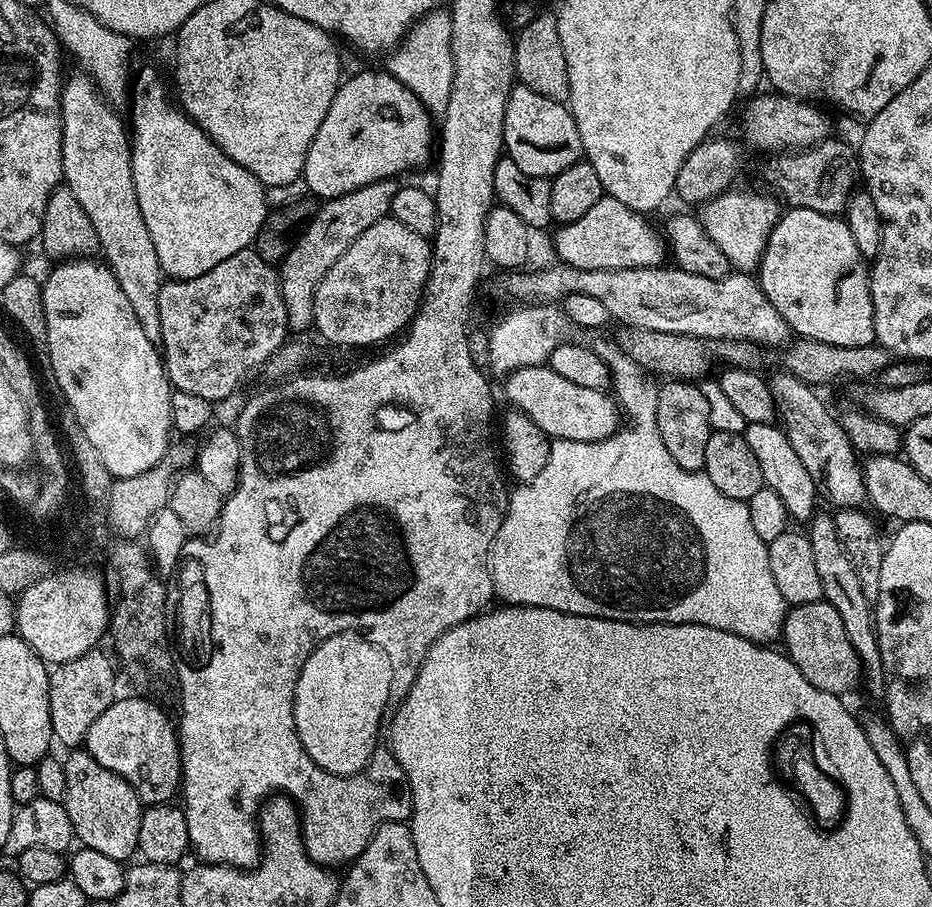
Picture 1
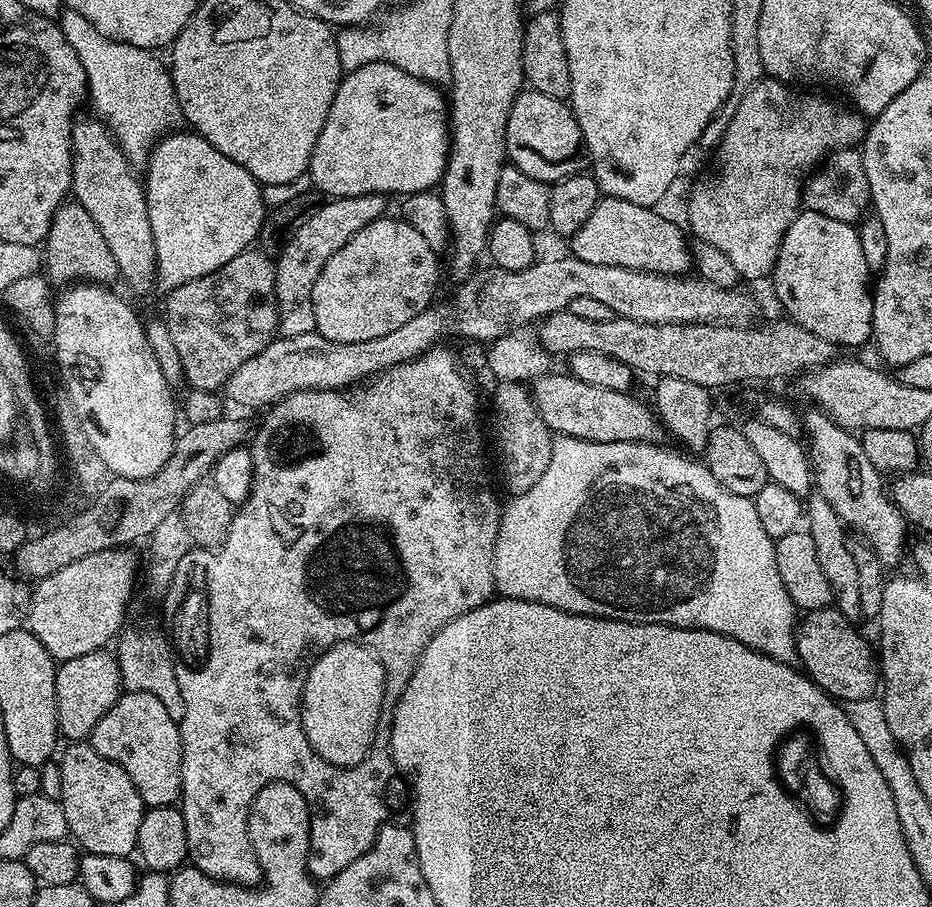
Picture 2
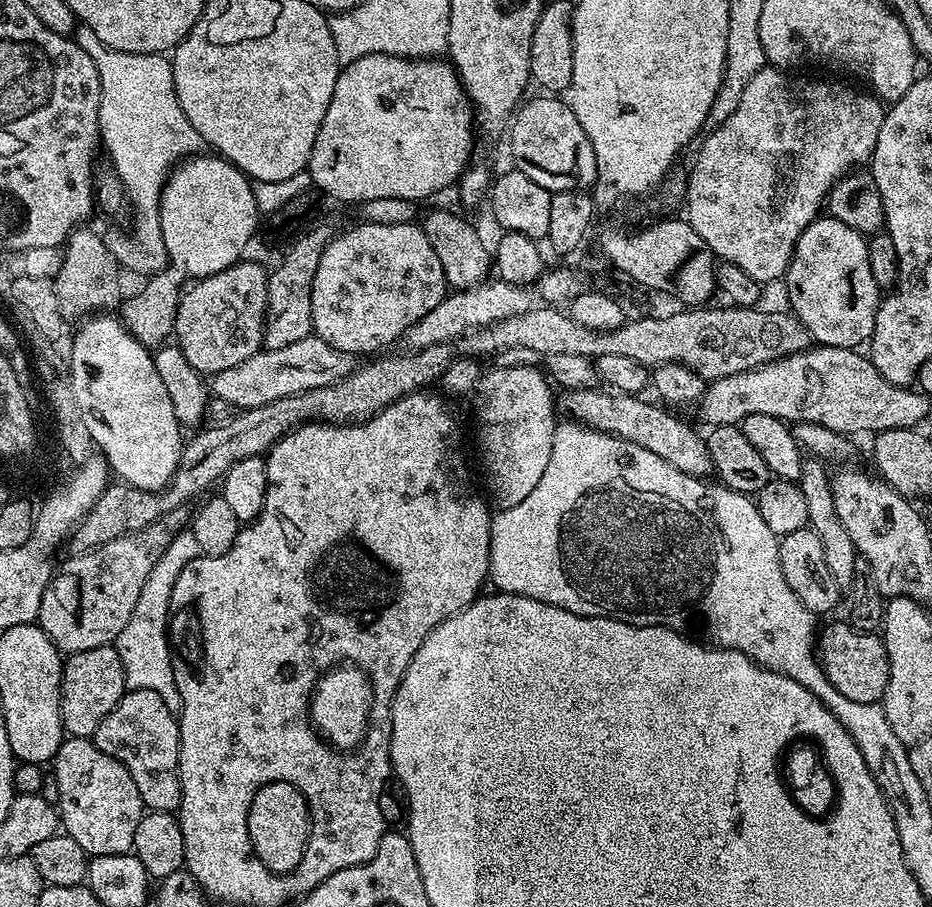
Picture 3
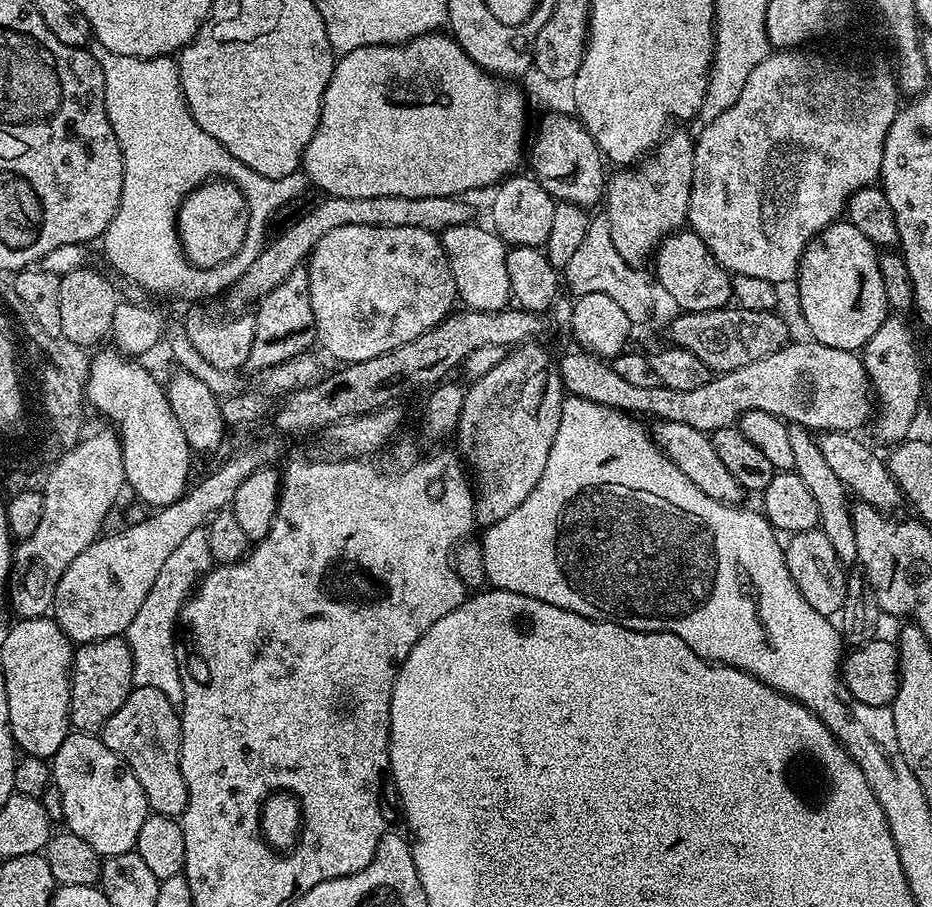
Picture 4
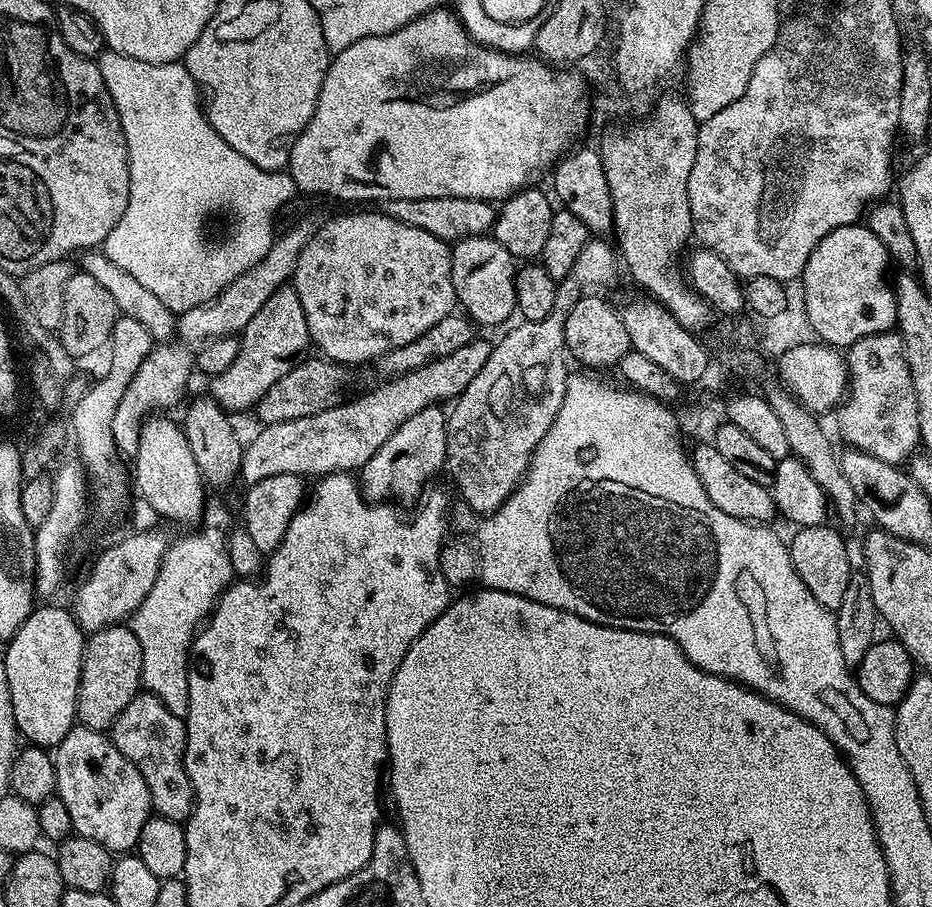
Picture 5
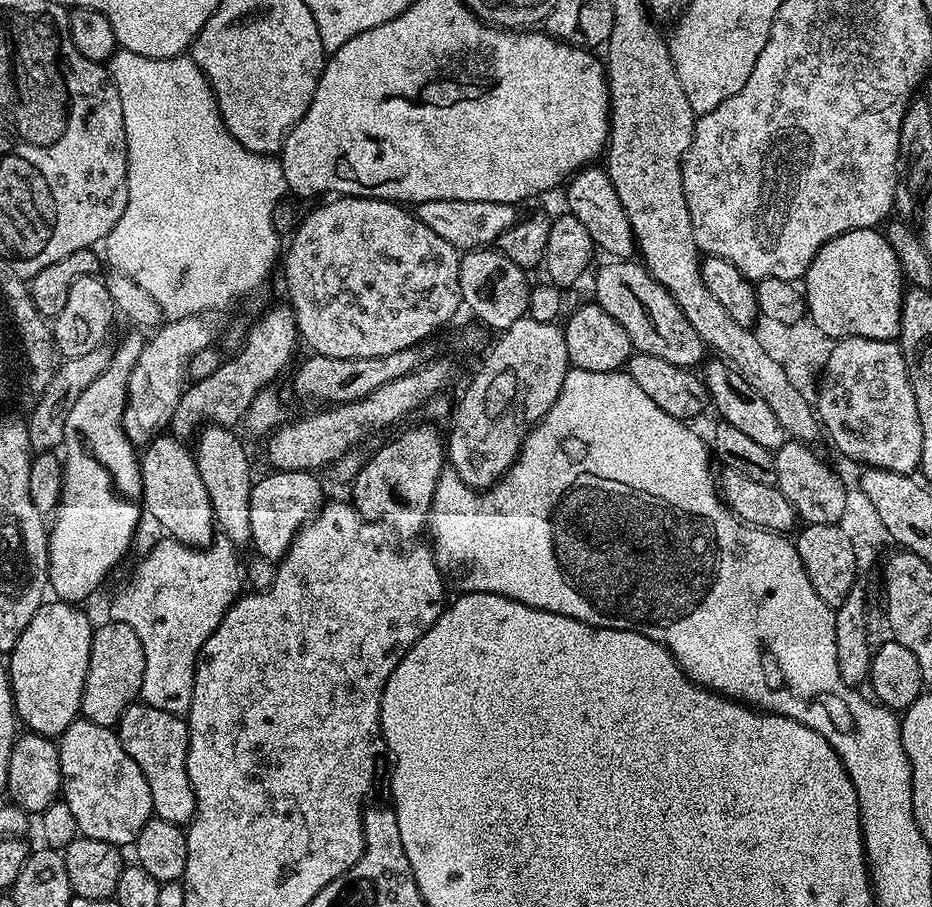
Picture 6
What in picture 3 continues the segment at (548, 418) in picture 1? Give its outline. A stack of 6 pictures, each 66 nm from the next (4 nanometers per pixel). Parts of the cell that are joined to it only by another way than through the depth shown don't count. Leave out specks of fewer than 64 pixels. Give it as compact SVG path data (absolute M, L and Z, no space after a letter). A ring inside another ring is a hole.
M596 388L565 391L562 395L564 397L559 397L559 407L561 409L564 407L564 412L568 415L565 417L575 418L594 429L595 432L606 432L610 436L618 436L650 450L650 454L658 454L658 458L670 462L670 466L682 470L682 474L701 478L713 475L707 439L703 435L699 436L686 421L679 420L672 413L675 411L659 403L656 405L648 400L640 400L644 398L639 395L625 396L613 394L611 391L608 391L609 393L600 391Z

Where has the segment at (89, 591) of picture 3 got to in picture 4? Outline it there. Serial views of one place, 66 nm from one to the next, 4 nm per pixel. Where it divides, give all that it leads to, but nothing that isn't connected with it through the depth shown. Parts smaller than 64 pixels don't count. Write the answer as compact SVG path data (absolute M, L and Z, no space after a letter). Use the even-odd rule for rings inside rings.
M260 444L257 448L248 448L237 456L226 461L221 468L213 470L209 476L204 476L200 481L193 483L182 498L170 502L165 508L155 509L145 520L124 528L121 532L112 532L101 535L93 544L86 546L70 566L66 566L66 574L62 574L62 582L58 582L58 590L54 590L51 615L56 625L68 635L73 645L98 642L102 638L111 636L124 636L130 622L134 622L134 614L146 602L146 594L150 594L150 586L154 586L154 578L158 578L158 570L162 570L166 558L182 543L194 530L204 528L208 521L218 512L225 511L231 505L234 494L238 494L238 486L250 478L257 468L263 468L269 463L268 455L272 448L268 444Z

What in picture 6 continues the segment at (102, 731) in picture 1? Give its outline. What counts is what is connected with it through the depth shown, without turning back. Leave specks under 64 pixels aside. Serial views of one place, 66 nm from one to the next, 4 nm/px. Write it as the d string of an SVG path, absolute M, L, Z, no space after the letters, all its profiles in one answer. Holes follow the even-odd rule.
M137 702L122 714L118 735L126 754L138 762L138 770L142 770L146 786L150 786L154 816L179 826L191 824L196 813L196 799L188 773L187 719Z

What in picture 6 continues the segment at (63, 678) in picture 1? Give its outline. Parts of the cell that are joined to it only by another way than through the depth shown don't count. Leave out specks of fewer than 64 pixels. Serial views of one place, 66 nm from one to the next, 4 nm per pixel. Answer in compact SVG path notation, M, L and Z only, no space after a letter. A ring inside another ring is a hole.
M109 619L107 623L101 628L99 625L92 633L90 666L86 670L86 682L80 703L80 716L103 728L115 729L128 707L140 700L142 674L146 674L146 654L142 654L142 642L138 642L138 634L134 634L134 630L130 626L126 626L126 622Z

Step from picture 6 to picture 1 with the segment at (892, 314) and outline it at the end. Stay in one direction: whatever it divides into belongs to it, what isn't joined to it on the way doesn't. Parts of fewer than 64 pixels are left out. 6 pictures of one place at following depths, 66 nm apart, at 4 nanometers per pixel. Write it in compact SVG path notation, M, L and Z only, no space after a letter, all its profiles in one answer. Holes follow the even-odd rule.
M788 208L787 211L781 215L776 225L773 226L770 238L764 247L764 252L760 256L760 266L758 269L760 288L766 294L768 301L774 306L774 310L778 310L778 314L782 314L782 318L786 318L786 322L792 327L793 333L795 333L797 337L805 340L830 342L830 346L866 346L875 341L874 306L870 298L870 286L868 285L869 275L869 265L866 263L863 254L858 250L858 246L854 246L854 238L850 235L848 223L840 216L818 214L818 210L810 210L809 208Z

